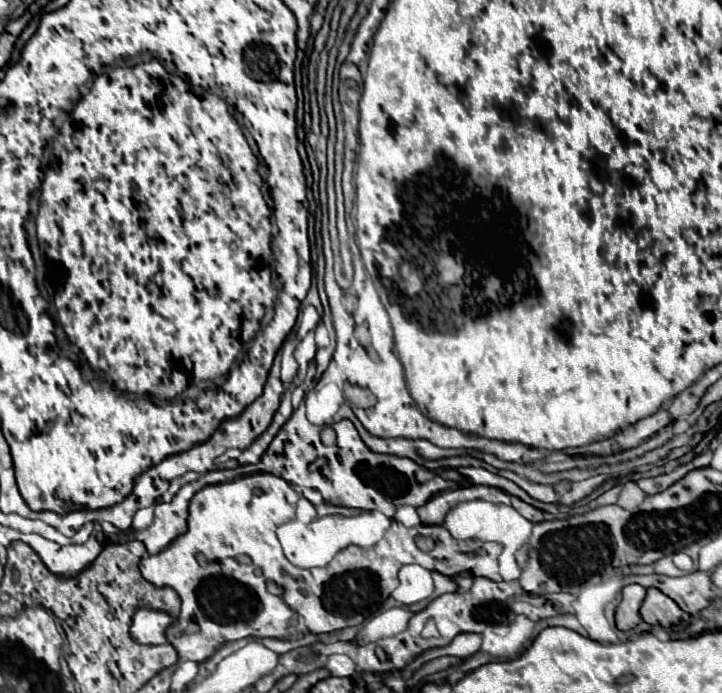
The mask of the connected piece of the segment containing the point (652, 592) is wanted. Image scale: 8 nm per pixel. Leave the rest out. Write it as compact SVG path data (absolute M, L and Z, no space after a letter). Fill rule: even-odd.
M647 589L647 597L641 605L641 617L649 625L661 625L661 627L673 627L679 623L683 611L681 607L663 595L659 589Z

